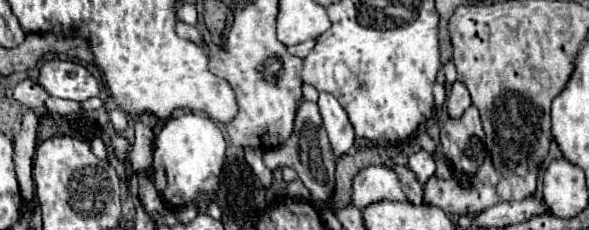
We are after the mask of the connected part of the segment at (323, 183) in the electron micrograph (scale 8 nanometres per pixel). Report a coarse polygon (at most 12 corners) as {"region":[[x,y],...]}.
{"region":[[302,103],[292,137],[266,153],[292,167],[316,203],[334,197],[336,157],[316,103]]}

